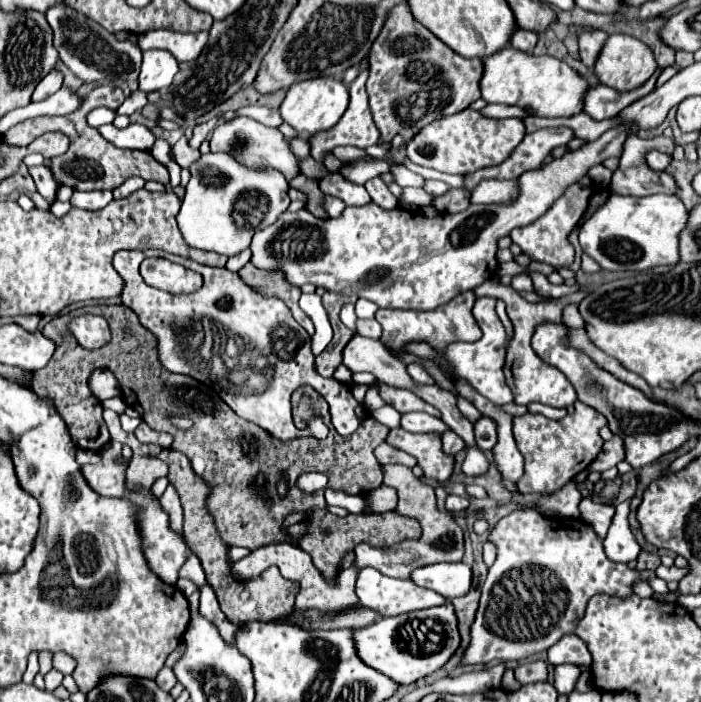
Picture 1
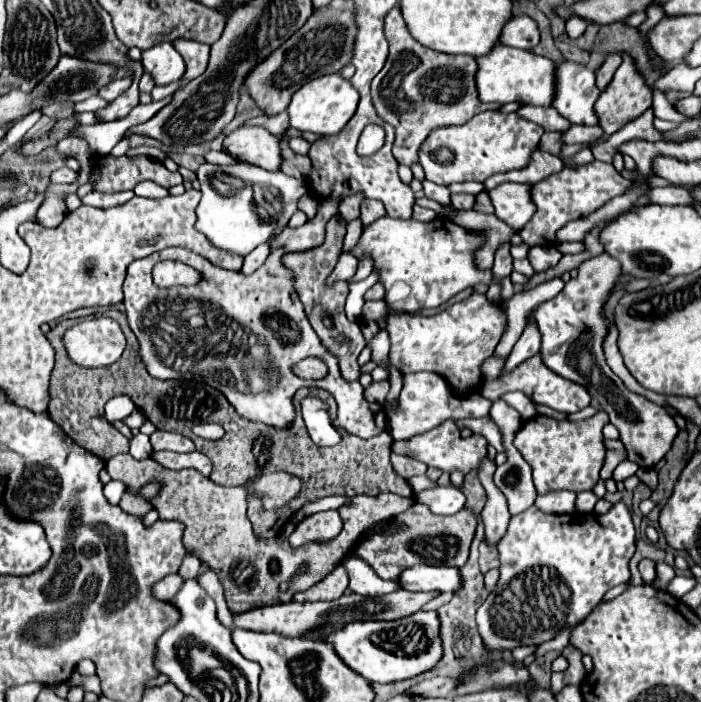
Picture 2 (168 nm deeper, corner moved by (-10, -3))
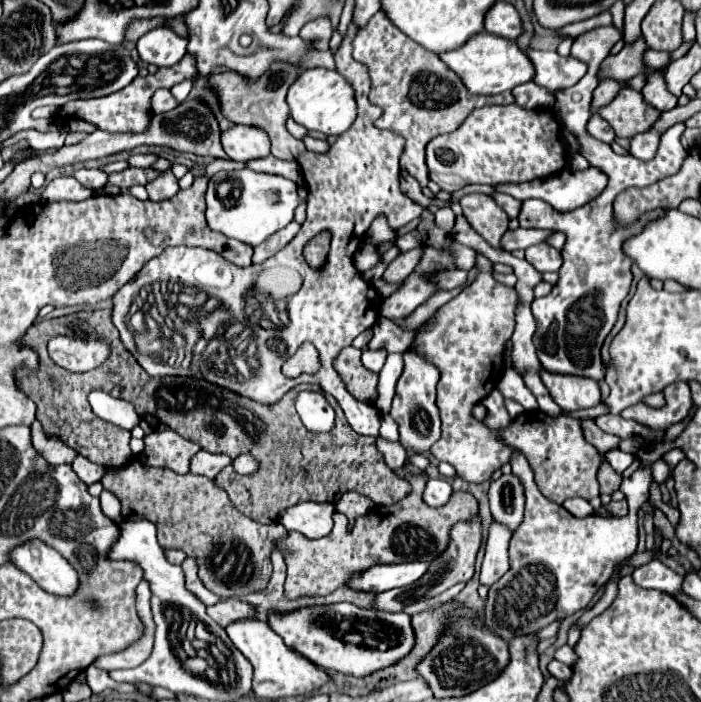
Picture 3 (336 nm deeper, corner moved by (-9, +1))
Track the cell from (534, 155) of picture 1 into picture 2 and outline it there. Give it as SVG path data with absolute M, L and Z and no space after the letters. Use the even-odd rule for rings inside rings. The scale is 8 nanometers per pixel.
M571 126L563 132L565 144L591 144L603 138L603 130L599 126Z

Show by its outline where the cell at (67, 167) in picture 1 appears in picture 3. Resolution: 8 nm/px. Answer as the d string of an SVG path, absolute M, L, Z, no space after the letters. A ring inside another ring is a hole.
M126 168L122 172L114 172L108 176L108 184L114 184L118 188L130 188L134 184L148 184L152 180L156 180L162 172L160 170L154 170L154 168Z

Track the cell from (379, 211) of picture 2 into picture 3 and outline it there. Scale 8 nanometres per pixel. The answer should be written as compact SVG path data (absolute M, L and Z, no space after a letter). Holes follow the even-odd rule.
M376 216L368 228L368 234L366 238L372 242L372 244L380 244L380 242L386 242L386 240L394 240L394 230L388 226L386 222L386 216Z

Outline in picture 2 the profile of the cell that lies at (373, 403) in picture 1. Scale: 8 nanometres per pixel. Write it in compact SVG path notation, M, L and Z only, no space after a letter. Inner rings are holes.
M379 330L373 340L367 342L367 346L371 348L371 358L379 362L379 366L387 368L385 360L389 360L389 334L385 330Z

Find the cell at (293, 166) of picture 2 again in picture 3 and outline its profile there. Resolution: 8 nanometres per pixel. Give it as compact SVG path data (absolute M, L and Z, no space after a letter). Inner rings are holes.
M276 60L268 68L268 72L256 80L252 80L250 76L246 76L242 72L230 70L230 72L222 72L222 74L214 74L210 78L210 84L218 90L218 96L222 102L222 112L226 114L226 118L230 122L264 128L272 142L272 156L292 162L292 160L296 160L296 156L300 156L306 150L304 144L300 140L292 138L288 134L288 130L284 128L284 122L290 116L290 110L286 104L286 92L300 74L302 74L302 68L298 68L296 64L288 64L286 60Z

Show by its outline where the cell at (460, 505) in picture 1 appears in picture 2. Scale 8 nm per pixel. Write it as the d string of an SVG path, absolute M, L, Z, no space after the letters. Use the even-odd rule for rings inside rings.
M435 486L415 494L415 500L425 504L435 514L457 514L465 506L465 496L455 486Z

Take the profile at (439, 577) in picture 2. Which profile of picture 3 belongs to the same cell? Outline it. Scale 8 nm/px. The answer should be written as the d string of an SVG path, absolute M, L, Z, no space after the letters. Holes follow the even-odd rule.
M404 562L404 564L380 564L370 568L362 576L354 576L348 586L366 592L384 592L414 584L428 572L426 562Z

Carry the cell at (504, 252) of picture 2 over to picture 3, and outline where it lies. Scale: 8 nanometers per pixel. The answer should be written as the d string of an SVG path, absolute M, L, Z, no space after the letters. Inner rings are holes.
M466 194L460 198L462 212L470 226L496 250L500 250L500 240L508 230L508 216L496 202L486 194Z

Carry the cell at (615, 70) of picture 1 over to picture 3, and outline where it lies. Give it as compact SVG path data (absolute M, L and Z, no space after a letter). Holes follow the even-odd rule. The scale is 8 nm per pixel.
M622 84L620 92L610 104L598 108L598 114L620 138L632 138L638 132L646 132L660 116L660 112L644 100L642 92L636 92L626 84Z

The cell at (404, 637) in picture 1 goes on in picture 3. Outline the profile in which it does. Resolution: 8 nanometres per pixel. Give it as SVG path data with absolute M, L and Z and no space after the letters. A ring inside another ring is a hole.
M348 602L332 606L312 606L290 614L272 614L272 630L282 636L286 646L302 652L308 660L324 670L336 670L350 676L368 676L406 658L416 646L416 634L410 614L406 612L376 612L358 608Z

